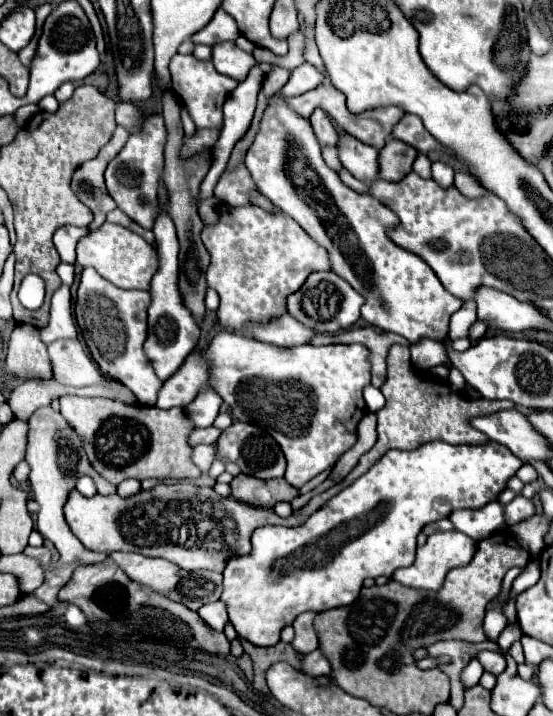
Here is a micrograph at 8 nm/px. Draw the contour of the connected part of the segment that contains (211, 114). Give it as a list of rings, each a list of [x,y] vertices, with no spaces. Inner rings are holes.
[[[176,54],[170,60],[170,74],[172,74],[172,90],[184,102],[190,117],[197,128],[222,128],[222,104],[238,85],[236,80],[218,74],[214,64],[208,60],[198,60],[194,56]]]

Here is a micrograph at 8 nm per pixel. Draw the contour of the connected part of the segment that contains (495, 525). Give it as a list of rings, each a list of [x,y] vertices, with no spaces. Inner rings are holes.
[[[490,502],[478,510],[456,510],[450,514],[450,522],[458,532],[480,542],[504,526],[504,512],[498,502]]]

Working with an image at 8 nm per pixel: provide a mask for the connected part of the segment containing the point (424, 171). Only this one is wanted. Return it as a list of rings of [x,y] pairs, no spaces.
[[[418,154],[416,160],[414,160],[412,170],[414,170],[418,176],[422,176],[422,178],[430,178],[430,160],[428,160],[428,156],[426,156],[426,154]]]

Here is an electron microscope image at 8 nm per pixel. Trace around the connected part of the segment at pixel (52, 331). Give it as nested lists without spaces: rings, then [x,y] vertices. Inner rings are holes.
[[[62,284],[52,296],[50,324],[40,330],[40,340],[44,344],[54,342],[56,338],[76,338],[76,324],[70,312],[70,288]]]

